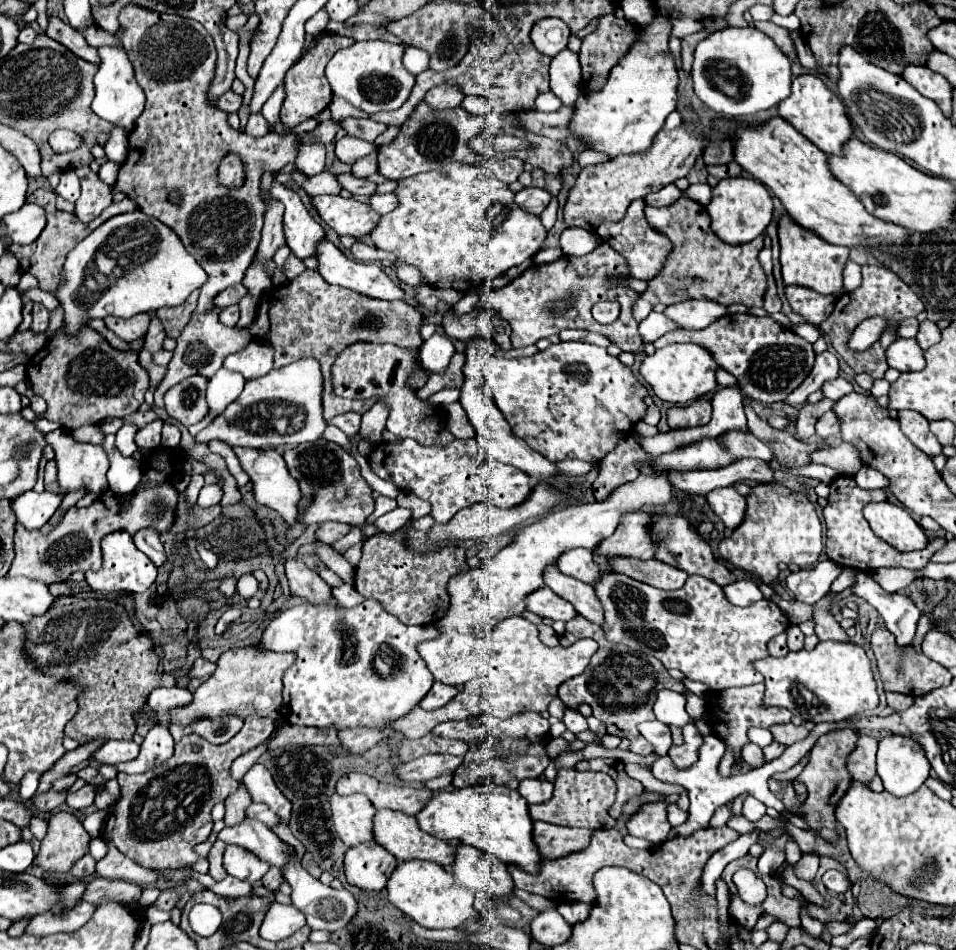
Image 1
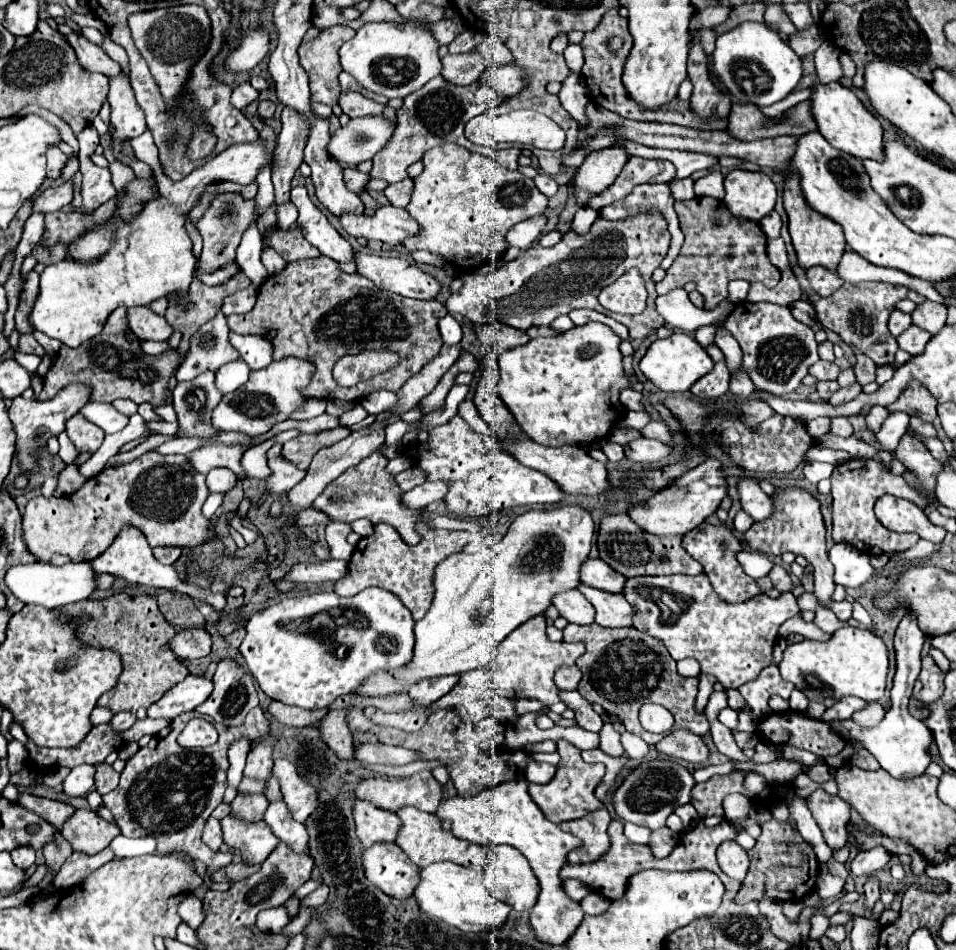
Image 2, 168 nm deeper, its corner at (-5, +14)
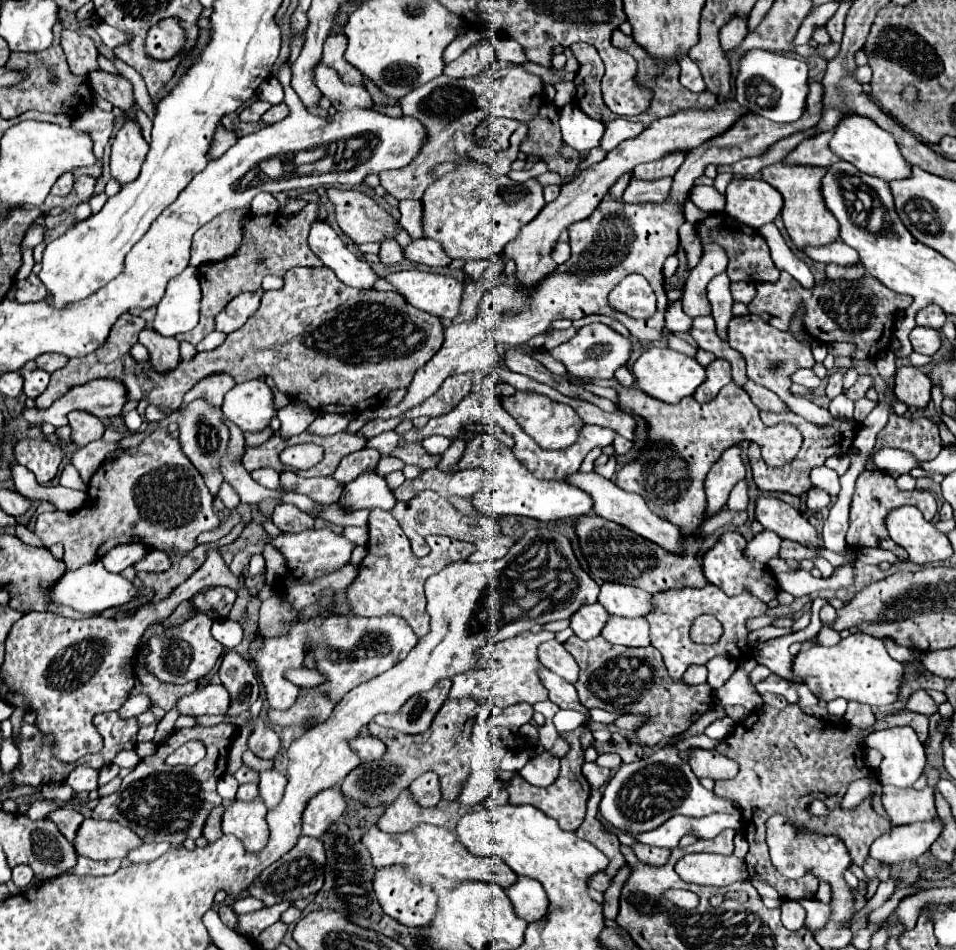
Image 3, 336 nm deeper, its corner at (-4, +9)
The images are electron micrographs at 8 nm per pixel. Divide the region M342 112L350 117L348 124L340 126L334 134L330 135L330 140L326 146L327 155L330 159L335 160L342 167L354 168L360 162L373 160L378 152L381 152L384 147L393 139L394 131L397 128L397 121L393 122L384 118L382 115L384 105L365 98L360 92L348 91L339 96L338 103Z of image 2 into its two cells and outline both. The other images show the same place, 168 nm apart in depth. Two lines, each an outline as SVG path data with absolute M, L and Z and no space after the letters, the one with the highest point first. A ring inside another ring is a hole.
M348 91L339 96L338 103L342 112L352 118L363 116L380 115L383 112L384 105L365 98L360 92Z
M382 114L352 118L348 124L340 126L334 134L330 135L330 140L326 146L327 155L330 159L341 164L342 167L357 167L360 162L373 160L374 156L393 139L396 128L397 121L388 120Z

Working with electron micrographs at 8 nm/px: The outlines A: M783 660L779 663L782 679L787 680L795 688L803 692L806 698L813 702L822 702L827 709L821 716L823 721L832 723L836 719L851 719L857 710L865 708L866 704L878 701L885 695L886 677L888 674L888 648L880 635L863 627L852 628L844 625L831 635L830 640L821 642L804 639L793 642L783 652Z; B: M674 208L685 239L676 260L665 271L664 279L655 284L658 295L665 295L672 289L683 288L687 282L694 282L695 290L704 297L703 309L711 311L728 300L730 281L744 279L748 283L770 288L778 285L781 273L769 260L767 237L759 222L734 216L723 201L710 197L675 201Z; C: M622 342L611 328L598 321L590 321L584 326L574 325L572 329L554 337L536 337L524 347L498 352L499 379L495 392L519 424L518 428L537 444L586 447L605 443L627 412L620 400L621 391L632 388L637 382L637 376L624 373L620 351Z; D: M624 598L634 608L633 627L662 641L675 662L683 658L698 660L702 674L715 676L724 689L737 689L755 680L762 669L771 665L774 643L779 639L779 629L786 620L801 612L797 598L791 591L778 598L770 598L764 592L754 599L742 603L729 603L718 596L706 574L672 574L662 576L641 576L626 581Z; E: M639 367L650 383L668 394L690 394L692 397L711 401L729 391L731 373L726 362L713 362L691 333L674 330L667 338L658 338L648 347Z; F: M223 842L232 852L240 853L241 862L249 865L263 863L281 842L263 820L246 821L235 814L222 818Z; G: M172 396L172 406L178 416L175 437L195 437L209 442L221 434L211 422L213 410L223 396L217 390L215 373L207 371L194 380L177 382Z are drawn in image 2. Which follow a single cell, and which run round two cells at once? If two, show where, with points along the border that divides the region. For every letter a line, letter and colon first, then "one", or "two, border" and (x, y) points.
A: two, border (867, 702), (854, 695), (844, 695), (827, 707)
B: one
C: one
D: one
E: two, border (715, 363), (688, 389), (688, 393)
F: one
G: one

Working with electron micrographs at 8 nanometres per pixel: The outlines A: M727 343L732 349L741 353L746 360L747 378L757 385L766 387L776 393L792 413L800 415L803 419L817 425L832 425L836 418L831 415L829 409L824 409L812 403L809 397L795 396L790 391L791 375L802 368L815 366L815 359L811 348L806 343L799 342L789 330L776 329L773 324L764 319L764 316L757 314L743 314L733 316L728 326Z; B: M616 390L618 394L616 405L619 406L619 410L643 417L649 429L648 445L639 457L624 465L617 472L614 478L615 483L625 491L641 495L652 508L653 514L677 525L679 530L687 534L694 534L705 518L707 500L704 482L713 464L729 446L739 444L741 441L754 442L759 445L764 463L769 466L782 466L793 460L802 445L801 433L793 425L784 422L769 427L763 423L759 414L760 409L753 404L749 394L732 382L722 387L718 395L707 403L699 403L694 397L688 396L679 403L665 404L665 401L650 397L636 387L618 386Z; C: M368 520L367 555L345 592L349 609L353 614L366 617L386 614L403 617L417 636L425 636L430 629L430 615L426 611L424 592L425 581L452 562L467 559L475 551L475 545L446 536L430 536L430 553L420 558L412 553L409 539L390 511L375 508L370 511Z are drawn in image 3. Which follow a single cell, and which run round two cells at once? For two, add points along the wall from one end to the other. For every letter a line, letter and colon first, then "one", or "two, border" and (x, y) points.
A: one
B: one
C: one

